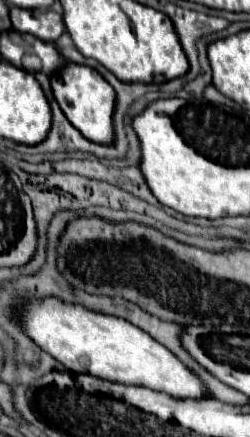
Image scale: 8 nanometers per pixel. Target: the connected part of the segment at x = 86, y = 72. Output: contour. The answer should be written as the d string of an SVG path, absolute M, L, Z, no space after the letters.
M74 64L66 66L62 74L56 74L56 78L50 78L50 86L54 90L54 98L62 112L66 114L68 122L88 140L110 144L112 140L112 114L114 114L114 88L90 66Z

